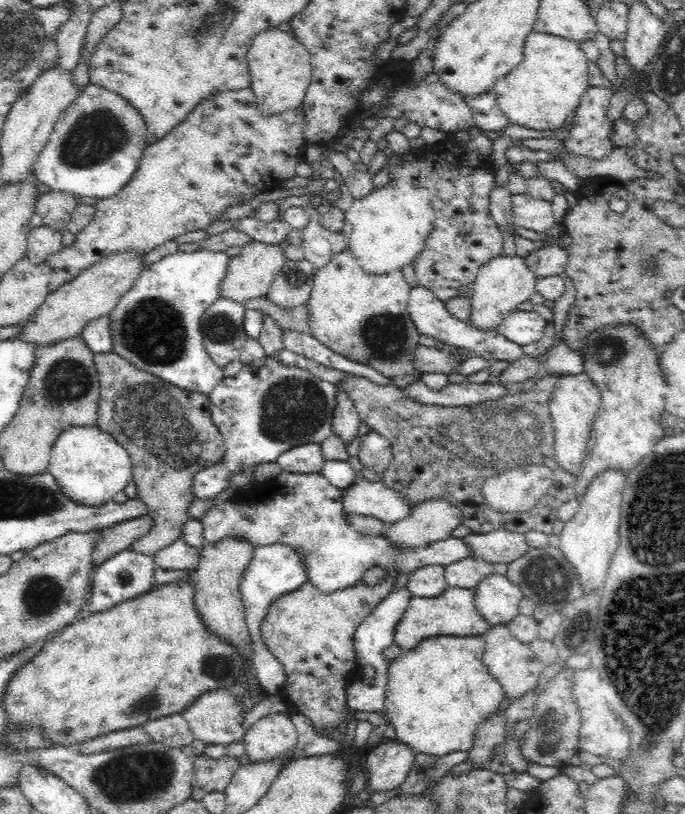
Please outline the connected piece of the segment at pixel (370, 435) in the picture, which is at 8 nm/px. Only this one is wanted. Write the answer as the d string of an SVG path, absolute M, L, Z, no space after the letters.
M364 429L359 445L358 461L382 477L393 460L389 440L375 431Z

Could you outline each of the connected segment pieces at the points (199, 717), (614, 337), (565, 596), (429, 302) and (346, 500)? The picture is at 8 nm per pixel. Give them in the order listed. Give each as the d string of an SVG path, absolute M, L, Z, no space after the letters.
M216 689L201 694L187 706L181 715L186 719L192 731L193 738L202 740L206 745L221 744L226 746L243 738L246 726L242 724L246 713L237 701L234 692L229 689Z
M631 322L608 324L590 332L586 336L586 348L578 351L578 355L582 355L584 373L600 389L602 398L582 468L575 474L573 489L579 501L595 476L609 469L628 474L654 452L654 446L662 438L668 438L661 426L668 385L659 363L659 351L651 347L645 334Z
M551 545L529 548L525 555L507 564L506 576L512 584L520 587L524 597L530 598L534 604L550 614L561 611L583 595L579 576L574 572L573 566L559 548Z
M414 286L410 289L407 311L420 335L431 336L432 338L445 342L447 345L456 346L457 348L473 350L473 352L477 352L478 356L484 357L489 361L491 359L506 360L506 362L511 363L525 355L519 344L508 340L508 338L500 334L497 330L480 330L471 322L462 322L454 318L448 312L445 302L438 300L431 290L422 286Z
M359 473L343 495L343 515L348 524L350 515L376 518L384 524L392 524L407 518L413 506L404 497L390 489L382 481L370 482Z

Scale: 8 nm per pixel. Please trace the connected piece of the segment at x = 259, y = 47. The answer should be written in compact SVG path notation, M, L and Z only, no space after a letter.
M265 29L252 40L247 54L251 85L261 114L274 116L302 106L305 92L310 84L311 57L293 35L278 29Z

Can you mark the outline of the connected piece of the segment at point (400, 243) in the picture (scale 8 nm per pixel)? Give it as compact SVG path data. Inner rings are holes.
M394 180L384 188L375 189L368 196L354 199L352 206L344 212L344 222L341 233L347 238L347 250L361 264L368 274L388 274L401 270L406 264L410 264L423 249L426 239L432 232L434 211L432 210L428 191L422 187L414 187L407 180Z

